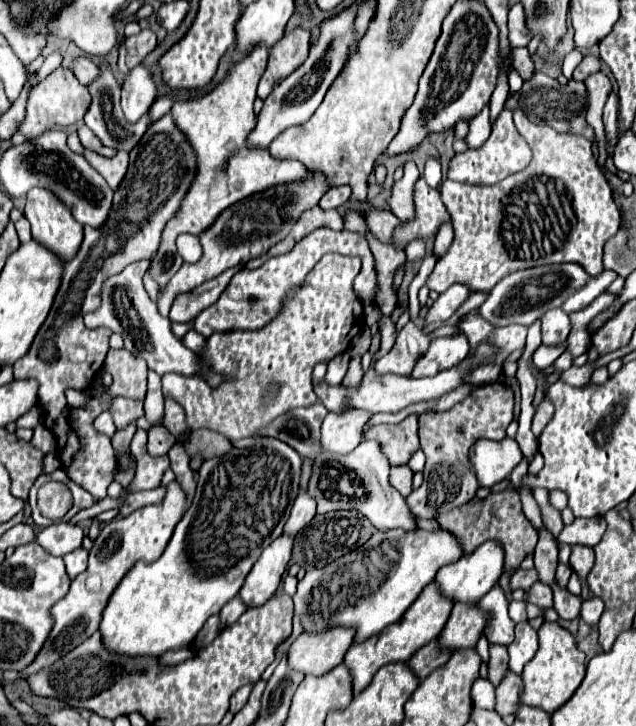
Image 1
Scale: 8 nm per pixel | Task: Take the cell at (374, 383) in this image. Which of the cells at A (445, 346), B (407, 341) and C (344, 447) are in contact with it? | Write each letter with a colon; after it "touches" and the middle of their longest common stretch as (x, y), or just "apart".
A: touches (441, 370)
B: touches (390, 373)
C: touches (350, 409)

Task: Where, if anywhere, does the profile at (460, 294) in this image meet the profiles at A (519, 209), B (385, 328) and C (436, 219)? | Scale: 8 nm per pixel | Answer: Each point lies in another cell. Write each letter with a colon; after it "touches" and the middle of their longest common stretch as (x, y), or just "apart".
A: touches (458, 283)
B: apart
C: apart

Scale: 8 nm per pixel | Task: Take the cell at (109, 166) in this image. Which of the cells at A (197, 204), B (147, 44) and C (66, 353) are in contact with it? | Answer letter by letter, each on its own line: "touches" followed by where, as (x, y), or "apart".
A: apart
B: apart
C: touches (125, 172)

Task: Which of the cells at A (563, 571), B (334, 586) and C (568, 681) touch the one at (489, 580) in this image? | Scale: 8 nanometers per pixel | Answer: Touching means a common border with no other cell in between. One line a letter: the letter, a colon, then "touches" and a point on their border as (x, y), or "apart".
A: apart
B: touches (444, 565)
C: apart

